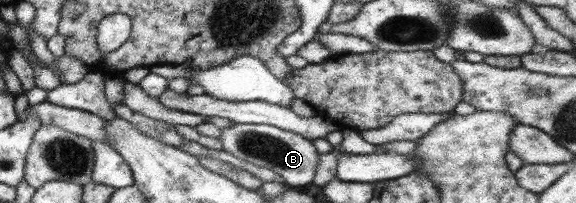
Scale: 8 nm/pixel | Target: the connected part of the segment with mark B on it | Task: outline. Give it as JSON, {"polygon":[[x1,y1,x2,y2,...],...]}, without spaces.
{"polygon":[[231,123,231,126,221,131,221,136,218,138,221,141,221,150,235,158,247,161,257,167,267,167,267,170,279,175,285,184,293,187,311,183,313,180,319,154,307,139,265,124]]}

